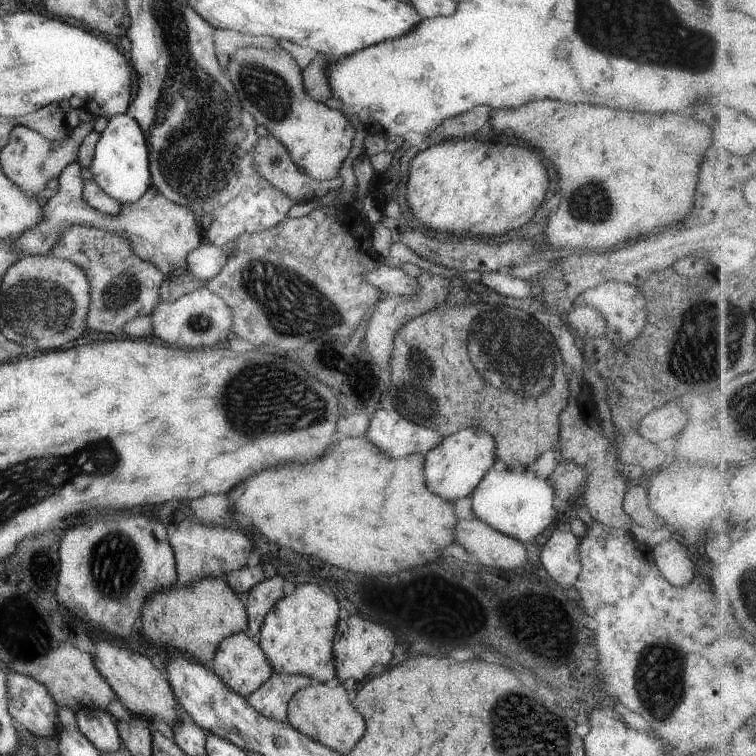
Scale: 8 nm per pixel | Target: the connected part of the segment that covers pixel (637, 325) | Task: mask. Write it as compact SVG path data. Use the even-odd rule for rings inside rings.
M605 281L591 289L579 293L573 300L572 306L589 307L596 310L604 318L606 325L605 334L613 344L625 346L629 338L635 338L641 332L641 326L645 326L645 303L647 299L643 292L627 283L617 281Z

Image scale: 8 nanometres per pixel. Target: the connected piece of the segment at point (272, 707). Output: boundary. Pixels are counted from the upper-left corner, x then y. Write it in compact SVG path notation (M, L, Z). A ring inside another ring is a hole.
M272 672L263 684L259 685L246 701L265 718L286 722L288 700L294 692L311 684L311 679L305 675L282 675Z

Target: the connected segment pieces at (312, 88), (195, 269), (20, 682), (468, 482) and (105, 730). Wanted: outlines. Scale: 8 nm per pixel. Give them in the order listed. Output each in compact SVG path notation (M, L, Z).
M317 53L301 71L303 89L308 92L309 97L320 103L324 103L327 98L332 96L326 79L326 69L328 62L331 61L331 58Z
M199 244L186 256L187 273L206 282L223 268L227 257L225 248L213 244Z
M21 673L6 674L6 707L13 722L38 737L53 737L60 727L47 689Z
M465 427L443 437L424 456L422 471L427 490L449 502L466 497L491 468L495 461L494 448L492 436L479 428Z
M81 707L74 716L79 732L101 755L115 752L122 745L115 719L107 711Z

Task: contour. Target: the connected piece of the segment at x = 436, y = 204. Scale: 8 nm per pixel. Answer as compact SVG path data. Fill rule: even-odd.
M471 138L471 140L441 140L435 146L425 145L411 158L408 164L408 178L405 190L407 190L405 200L412 218L419 223L419 226L430 229L436 235L445 236L455 233L460 234L462 237L464 235L469 237L478 237L479 235L497 236L523 226L537 212L537 208L541 204L541 200L545 198L545 192L547 192L547 174L545 174L545 168L541 166L541 160L537 158L537 154L531 152L529 148L517 148L517 146L505 146L505 144L489 144L489 142L475 140L475 138Z

